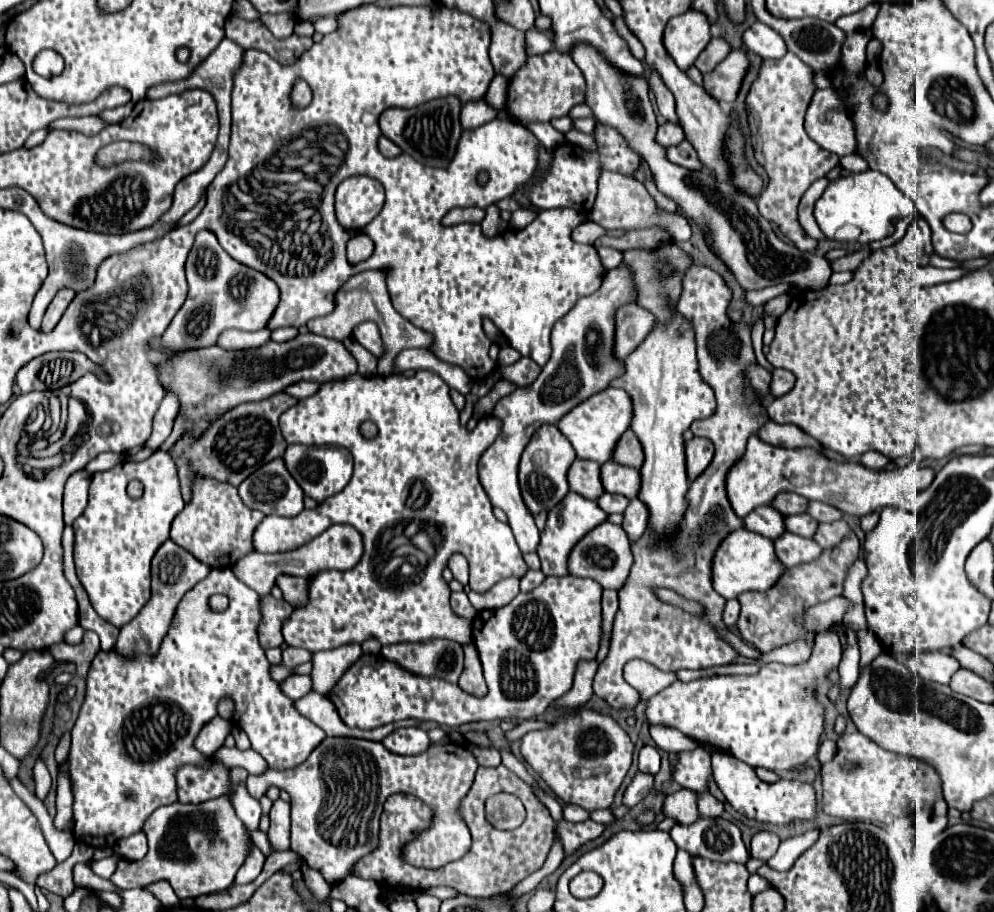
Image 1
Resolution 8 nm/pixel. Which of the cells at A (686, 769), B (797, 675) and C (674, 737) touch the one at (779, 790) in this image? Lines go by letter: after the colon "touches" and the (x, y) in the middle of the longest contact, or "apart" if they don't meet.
A: touches (710, 764)
B: touches (736, 758)
C: apart

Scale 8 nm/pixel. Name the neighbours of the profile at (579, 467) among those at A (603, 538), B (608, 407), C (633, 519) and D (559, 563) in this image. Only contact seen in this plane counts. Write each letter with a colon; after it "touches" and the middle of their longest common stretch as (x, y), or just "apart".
A: apart
B: touches (589, 459)
C: apart
D: touches (582, 495)

